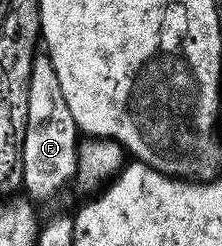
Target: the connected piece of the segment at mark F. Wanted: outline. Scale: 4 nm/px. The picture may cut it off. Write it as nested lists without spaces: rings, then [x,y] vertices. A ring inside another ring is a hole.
[[[45,52],[36,53],[31,65],[26,132],[23,135],[21,156],[22,187],[32,199],[51,198],[74,181],[76,166],[79,163],[78,143],[79,129],[73,120],[73,114],[69,111],[64,93],[61,92],[60,81],[57,80],[52,60]]]

